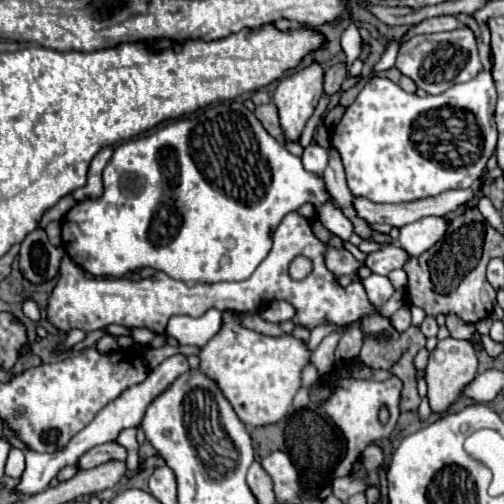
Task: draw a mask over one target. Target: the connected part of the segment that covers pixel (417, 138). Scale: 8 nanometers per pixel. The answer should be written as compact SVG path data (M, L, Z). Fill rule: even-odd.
M480 71L466 83L458 83L440 95L426 97L406 93L390 79L374 75L364 85L356 101L346 109L342 121L330 131L330 143L338 149L346 169L348 189L354 197L362 195L372 203L410 203L440 195L448 189L472 187L496 151L498 133L494 105L496 87L490 71Z

